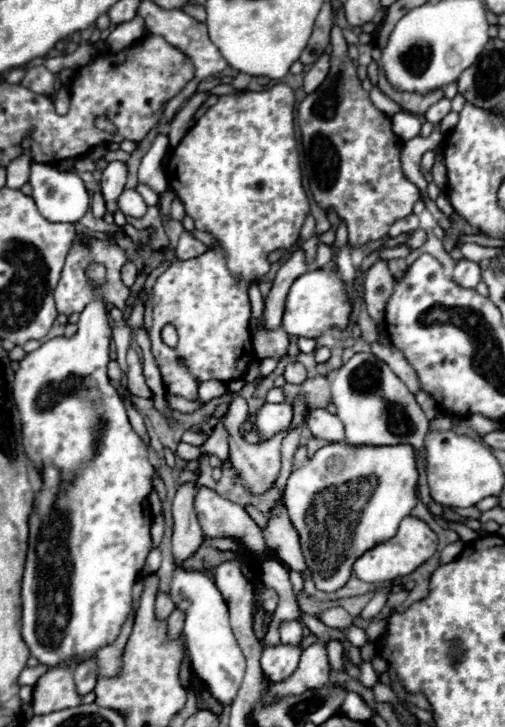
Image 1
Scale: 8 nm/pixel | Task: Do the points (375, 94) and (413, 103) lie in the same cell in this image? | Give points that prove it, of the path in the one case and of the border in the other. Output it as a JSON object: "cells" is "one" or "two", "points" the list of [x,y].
{"cells":"two","points":[[377,86],[382,91],[382,94],[385,94],[390,100],[393,100],[400,106],[401,111]]}

